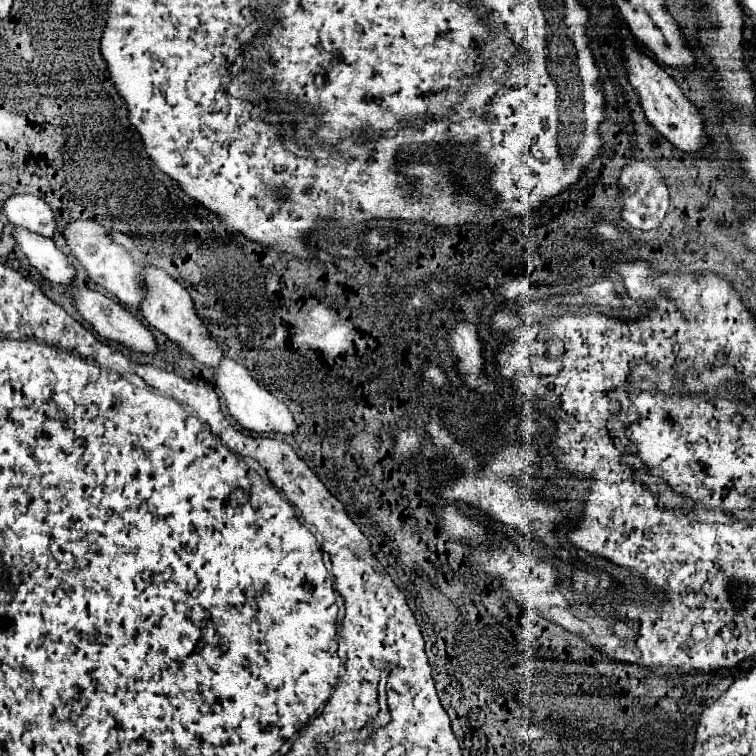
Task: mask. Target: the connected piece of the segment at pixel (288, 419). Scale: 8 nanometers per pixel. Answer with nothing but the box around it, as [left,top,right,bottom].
[212,356,296,434]

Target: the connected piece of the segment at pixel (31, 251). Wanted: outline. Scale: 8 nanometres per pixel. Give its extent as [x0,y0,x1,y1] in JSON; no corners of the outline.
[12,226,76,284]

